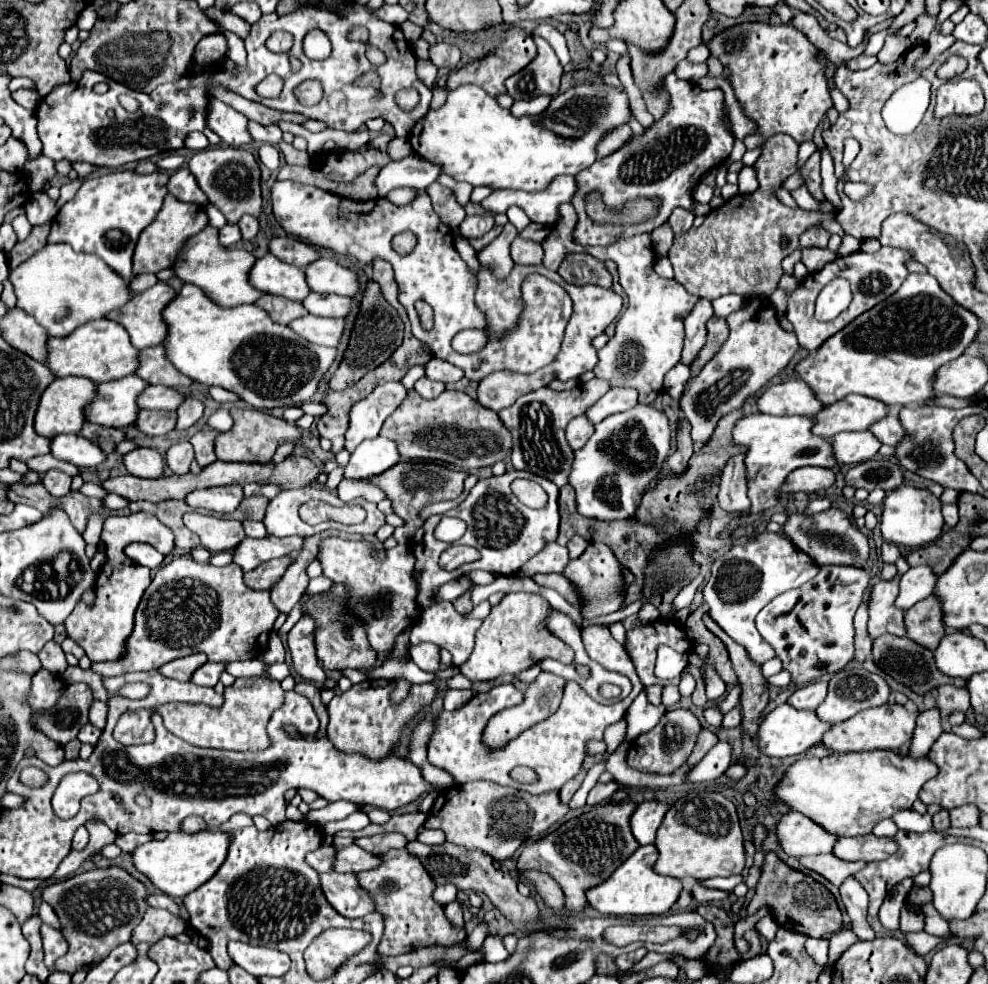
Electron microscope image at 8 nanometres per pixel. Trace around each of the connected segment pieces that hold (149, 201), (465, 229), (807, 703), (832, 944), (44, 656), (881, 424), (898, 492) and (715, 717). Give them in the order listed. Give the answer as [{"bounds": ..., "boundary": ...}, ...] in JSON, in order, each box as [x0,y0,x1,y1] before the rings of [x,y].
[{"bounds":[47,169,167,281],"boundary":[[[125,169],[87,179],[75,199],[67,201],[53,219],[47,243],[69,243],[79,253],[95,253],[117,275],[131,281],[135,277],[131,269],[135,239],[157,217],[167,195],[167,177],[165,171],[141,175]]]},{"bounds":[459,213,495,239],"boundary":[[[485,213],[485,215],[467,215],[465,221],[459,225],[461,233],[469,239],[479,239],[481,235],[485,235],[487,231],[491,231],[491,227],[495,225],[493,215]]]},{"bounds":[787,681,827,711],"boundary":[[[815,681],[815,683],[809,683],[801,689],[797,689],[789,699],[787,703],[795,709],[807,709],[807,711],[815,711],[817,705],[825,699],[827,695],[827,681]]]},{"bounds":[828,928,858,965],"boundary":[[[844,928],[833,934],[829,939],[828,959],[831,965],[834,965],[841,955],[854,943],[858,942],[858,937],[851,929]]]},{"bounds":[39,641,67,675],"boundary":[[[49,641],[47,647],[43,647],[43,649],[39,651],[39,659],[41,659],[41,667],[43,667],[45,671],[51,671],[53,675],[61,675],[61,673],[67,669],[65,653],[63,653],[63,649],[61,649],[57,643],[53,643],[53,641]]]},{"bounds":[869,413,903,445],"boundary":[[[893,413],[879,419],[875,425],[869,427],[869,431],[885,445],[897,445],[899,439],[903,437],[903,427],[901,427],[897,415],[893,415]]]},{"bounds":[881,485,944,547],"boundary":[[[901,485],[889,491],[885,497],[885,509],[881,515],[881,533],[887,543],[905,547],[920,547],[936,540],[944,526],[941,501],[927,489]]]},{"bounds":[703,706,723,727],"boundary":[[[717,706],[706,708],[703,712],[703,716],[706,722],[713,727],[719,727],[723,719],[723,713],[717,709]]]}]

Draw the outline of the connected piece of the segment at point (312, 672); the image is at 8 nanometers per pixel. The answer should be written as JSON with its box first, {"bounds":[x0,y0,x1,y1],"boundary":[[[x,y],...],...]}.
{"bounds":[287,617,327,685],"boundary":[[[301,617],[299,623],[289,631],[287,645],[289,645],[289,651],[293,655],[293,667],[295,667],[295,671],[303,679],[321,685],[327,675],[319,667],[319,663],[315,661],[315,645],[313,645],[311,629],[313,629],[311,619],[309,617]]]}

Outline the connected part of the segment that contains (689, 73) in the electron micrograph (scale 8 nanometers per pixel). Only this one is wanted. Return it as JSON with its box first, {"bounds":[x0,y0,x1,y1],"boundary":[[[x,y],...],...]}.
{"bounds":[674,59,709,82],"boundary":[[[687,59],[679,62],[674,69],[676,76],[682,80],[696,82],[707,75],[709,69],[705,63],[691,63]]]}

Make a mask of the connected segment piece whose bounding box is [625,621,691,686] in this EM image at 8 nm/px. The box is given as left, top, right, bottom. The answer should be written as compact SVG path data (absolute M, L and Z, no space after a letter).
M655 621L655 623L627 631L625 649L631 657L643 685L659 684L665 686L654 675L656 651L661 643L673 647L679 653L685 653L691 649L691 643L687 641L683 627L679 627L675 623Z

